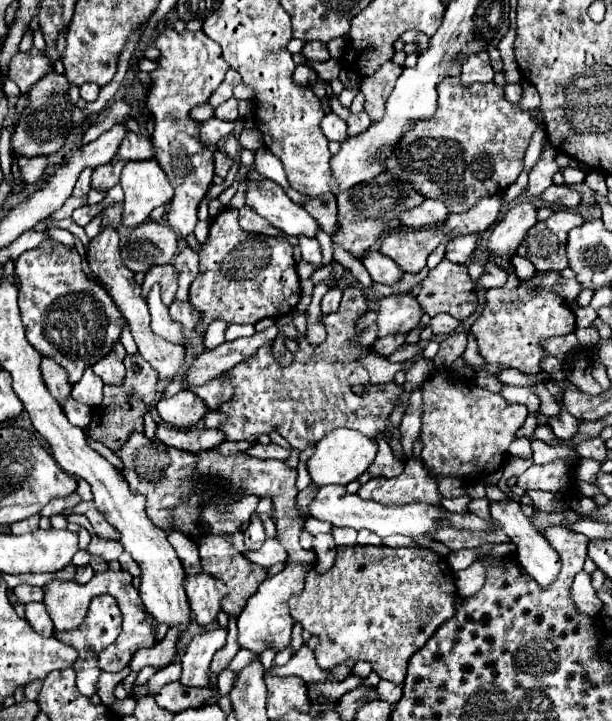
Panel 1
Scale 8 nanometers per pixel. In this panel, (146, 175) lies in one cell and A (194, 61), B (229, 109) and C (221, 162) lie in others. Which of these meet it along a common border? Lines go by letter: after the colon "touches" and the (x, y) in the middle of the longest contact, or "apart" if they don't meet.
A: touches (167, 179)
B: apart
C: apart

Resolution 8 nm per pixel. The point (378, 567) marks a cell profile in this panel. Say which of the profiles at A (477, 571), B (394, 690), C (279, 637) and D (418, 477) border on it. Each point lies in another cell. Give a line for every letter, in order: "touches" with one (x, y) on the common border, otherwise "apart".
A: touches (455, 583)
B: touches (391, 681)
C: touches (297, 595)
D: apart

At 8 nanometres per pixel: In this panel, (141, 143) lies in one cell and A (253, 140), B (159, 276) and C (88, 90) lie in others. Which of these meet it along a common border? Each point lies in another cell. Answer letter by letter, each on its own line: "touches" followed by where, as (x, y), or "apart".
A: apart
B: apart
C: apart

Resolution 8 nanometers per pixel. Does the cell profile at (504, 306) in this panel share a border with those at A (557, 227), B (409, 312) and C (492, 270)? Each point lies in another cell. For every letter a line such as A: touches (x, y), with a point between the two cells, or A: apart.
A: touches (549, 270)
B: apart
C: touches (501, 284)

